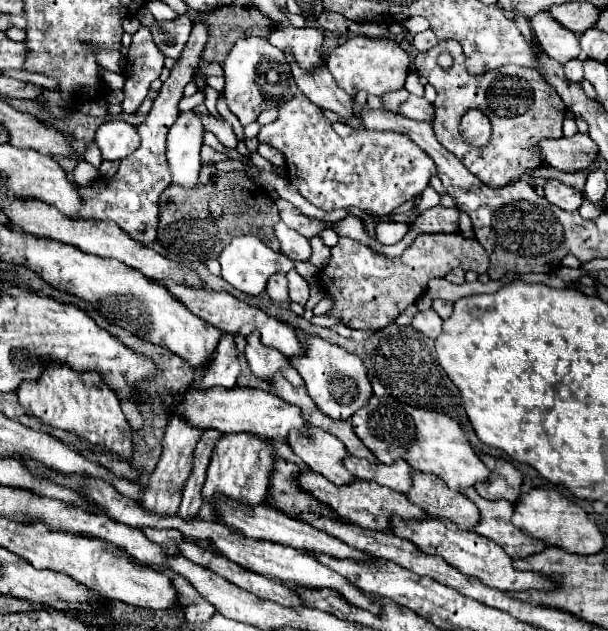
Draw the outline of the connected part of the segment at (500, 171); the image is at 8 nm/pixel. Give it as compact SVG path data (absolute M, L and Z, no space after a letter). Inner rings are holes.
M450 39L440 41L426 53L416 53L414 69L418 71L418 75L424 75L438 93L434 101L436 119L432 121L436 139L488 187L504 187L512 179L524 175L528 169L536 169L540 165L540 159L534 151L538 141L546 137L562 137L566 105L562 103L562 99L558 99L558 93L540 77L540 73L530 67L506 65L488 71L486 75L472 77L464 67L462 47ZM442 51L450 51L450 55L454 57L454 65L450 71L440 69L436 63ZM468 109L478 109L490 119L492 139L486 147L472 147L460 133L460 119Z

